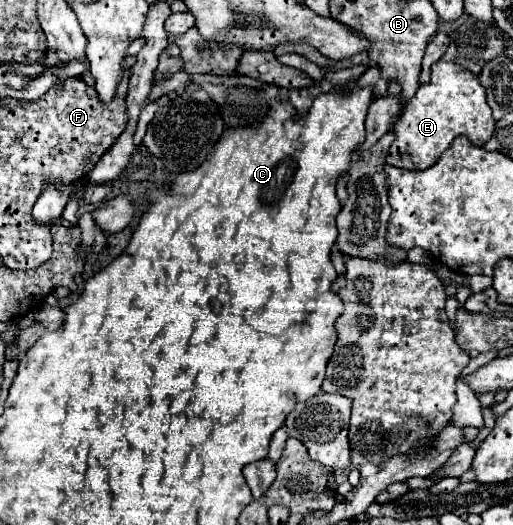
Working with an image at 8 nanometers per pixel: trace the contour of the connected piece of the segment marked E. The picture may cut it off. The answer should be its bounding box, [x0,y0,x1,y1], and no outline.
[386,61,496,169]

